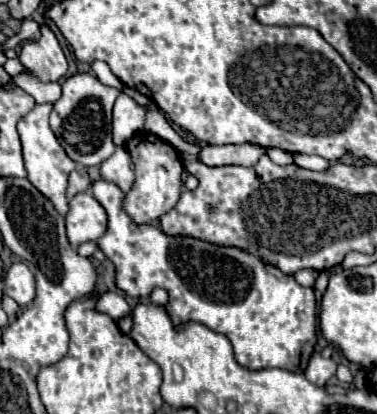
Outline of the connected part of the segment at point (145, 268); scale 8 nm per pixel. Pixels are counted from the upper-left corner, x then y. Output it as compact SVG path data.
M95 181L91 191L93 197L105 207L109 217L107 233L97 239L97 245L113 261L115 285L125 295L141 299L149 297L149 293L155 287L161 287L169 293L167 315L171 317L175 329L181 329L185 323L195 321L209 327L215 333L225 335L233 345L237 363L247 369L279 367L293 373L305 371L317 345L317 301L313 289L301 287L293 275L283 273L275 265L259 261L259 257L247 253L245 249L211 245L209 241L199 241L193 237L171 237L151 223L139 225L131 221L131 217L123 209L125 193L109 181Z

